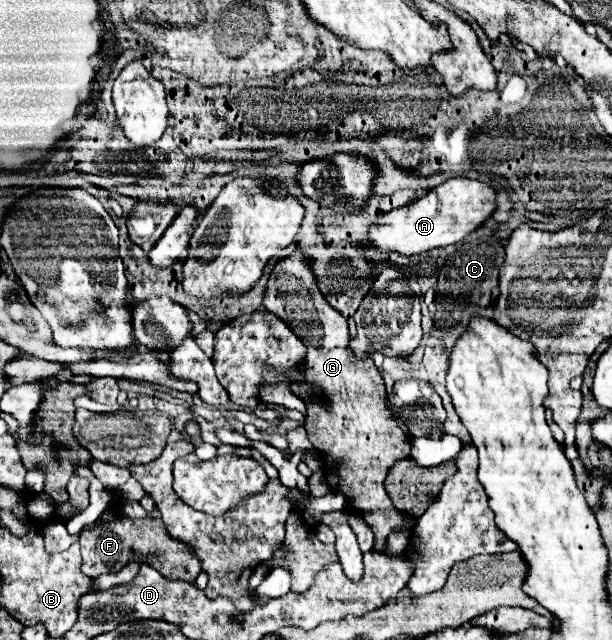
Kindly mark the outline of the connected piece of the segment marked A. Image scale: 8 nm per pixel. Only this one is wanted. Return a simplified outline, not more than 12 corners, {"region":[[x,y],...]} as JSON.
{"region":[[456,176],[386,212],[368,244],[414,256],[462,242],[496,188]]}

